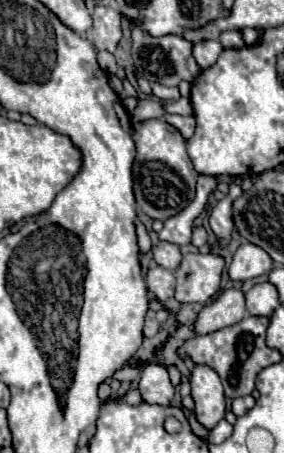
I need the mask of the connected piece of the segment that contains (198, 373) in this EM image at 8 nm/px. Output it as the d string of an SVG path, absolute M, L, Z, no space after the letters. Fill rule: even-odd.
M196 365L190 377L190 385L192 397L196 401L196 417L206 429L212 429L220 419L224 419L226 411L222 381L212 367Z

